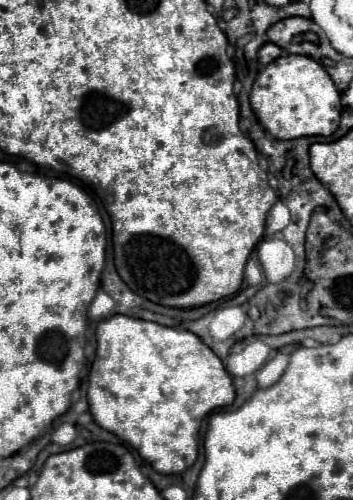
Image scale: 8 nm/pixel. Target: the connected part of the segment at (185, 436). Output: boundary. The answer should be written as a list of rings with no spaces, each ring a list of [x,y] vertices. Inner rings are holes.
[[[120,314],[100,320],[96,338],[98,348],[88,384],[90,414],[96,424],[134,446],[160,474],[178,474],[190,468],[198,454],[198,424],[214,408],[234,402],[234,384],[220,358],[190,330],[176,330]]]

